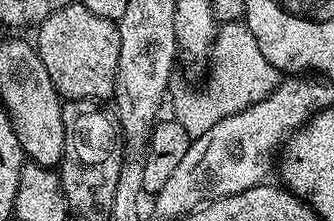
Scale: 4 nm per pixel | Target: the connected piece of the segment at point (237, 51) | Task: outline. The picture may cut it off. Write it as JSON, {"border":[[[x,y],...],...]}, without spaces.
{"border":[[[226,21],[217,28],[216,38],[212,41],[211,61],[212,74],[200,90],[177,84],[170,93],[171,116],[186,127],[192,138],[206,135],[206,131],[210,131],[214,123],[226,119],[226,115],[241,113],[246,107],[266,99],[282,80],[280,70],[262,55],[258,39],[254,39],[250,27],[243,21]]]}

